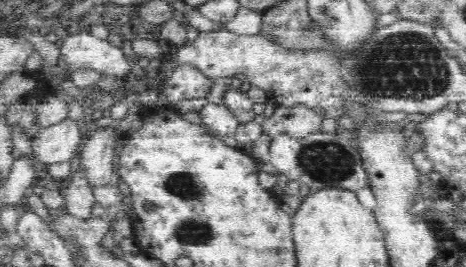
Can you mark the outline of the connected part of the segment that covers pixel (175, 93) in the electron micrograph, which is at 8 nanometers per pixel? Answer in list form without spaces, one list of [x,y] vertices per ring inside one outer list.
[[[182,64],[175,67],[171,78],[160,89],[170,104],[176,106],[189,98],[206,98],[213,80],[206,77],[195,65]]]

